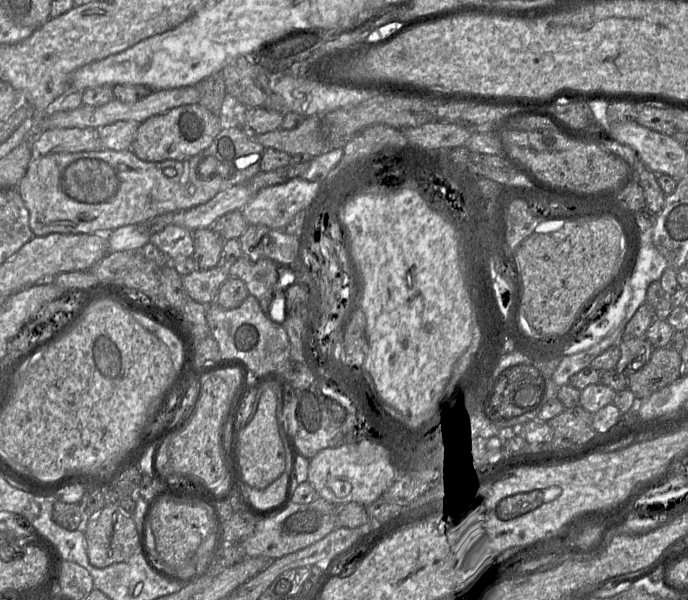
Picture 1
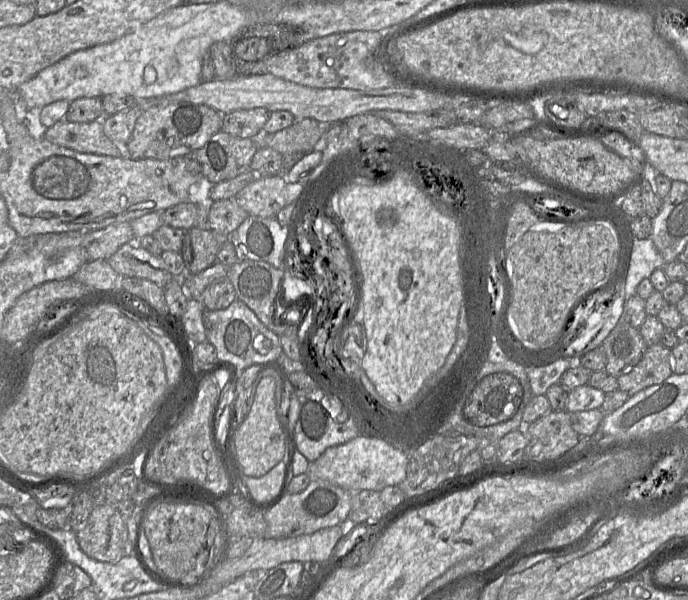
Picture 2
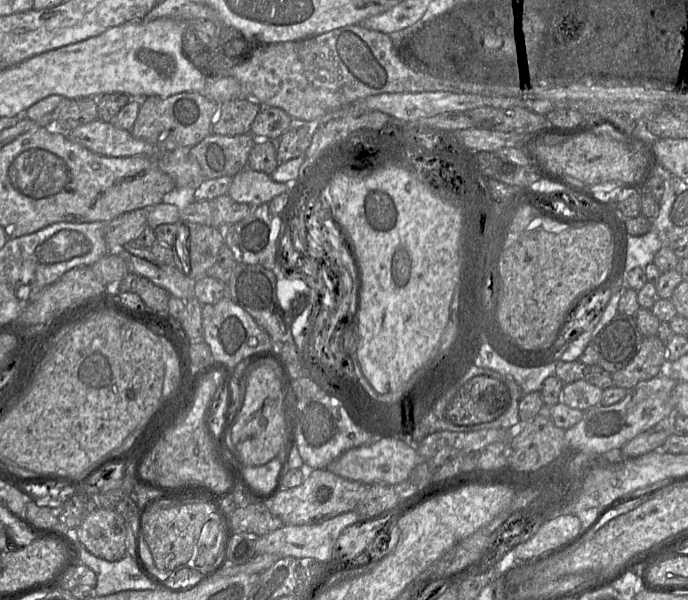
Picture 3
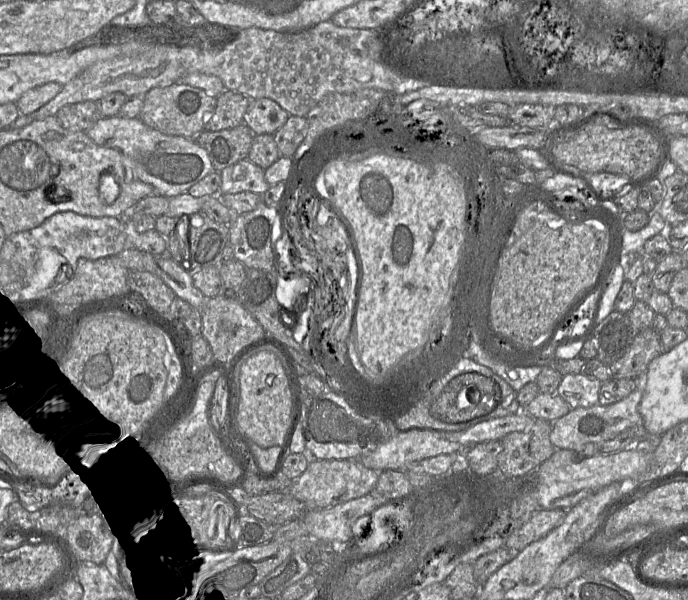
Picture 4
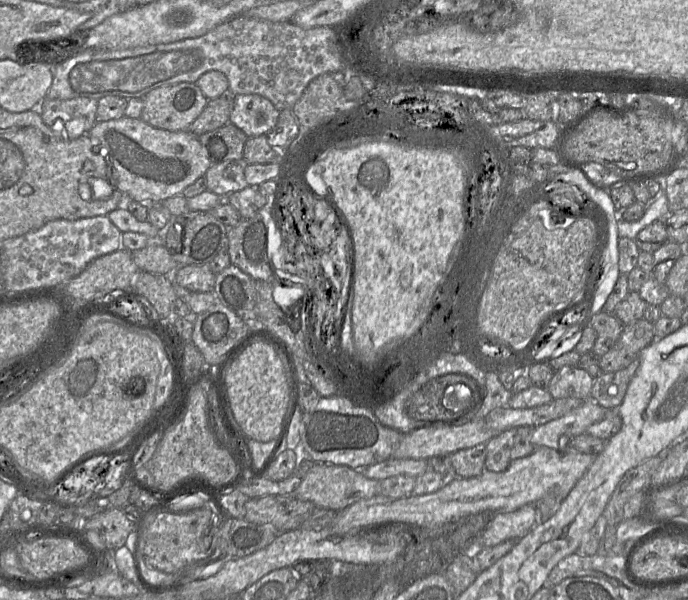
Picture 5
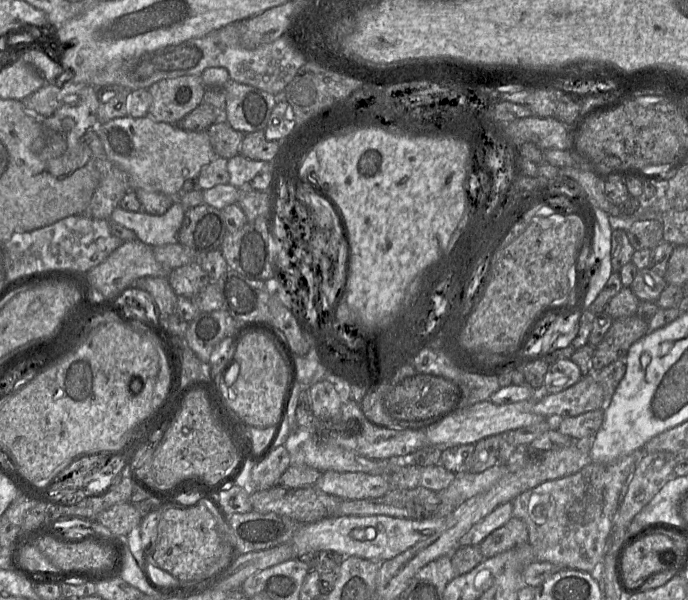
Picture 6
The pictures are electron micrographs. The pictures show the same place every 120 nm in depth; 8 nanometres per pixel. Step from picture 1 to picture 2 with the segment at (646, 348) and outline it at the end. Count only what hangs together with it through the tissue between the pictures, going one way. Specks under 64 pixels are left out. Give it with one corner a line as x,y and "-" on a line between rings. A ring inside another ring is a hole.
618,322
600,346
606,356
604,370
616,378
629,372
647,348
638,328
625,322

